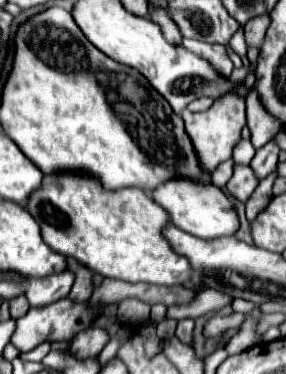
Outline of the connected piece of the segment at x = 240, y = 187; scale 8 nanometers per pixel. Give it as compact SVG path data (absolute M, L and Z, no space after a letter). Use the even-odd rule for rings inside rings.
M237 164L237 166L235 166L235 174L233 174L233 178L229 180L229 184L227 184L227 190L229 190L237 200L245 202L245 200L253 194L253 190L257 188L257 184L259 184L259 178L257 178L257 174L253 172L253 168L251 168L251 166L245 166L245 164Z

